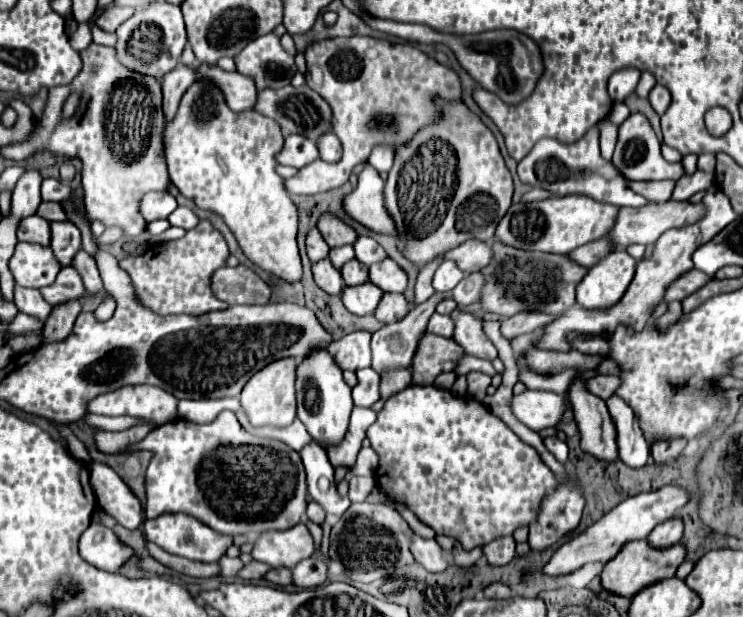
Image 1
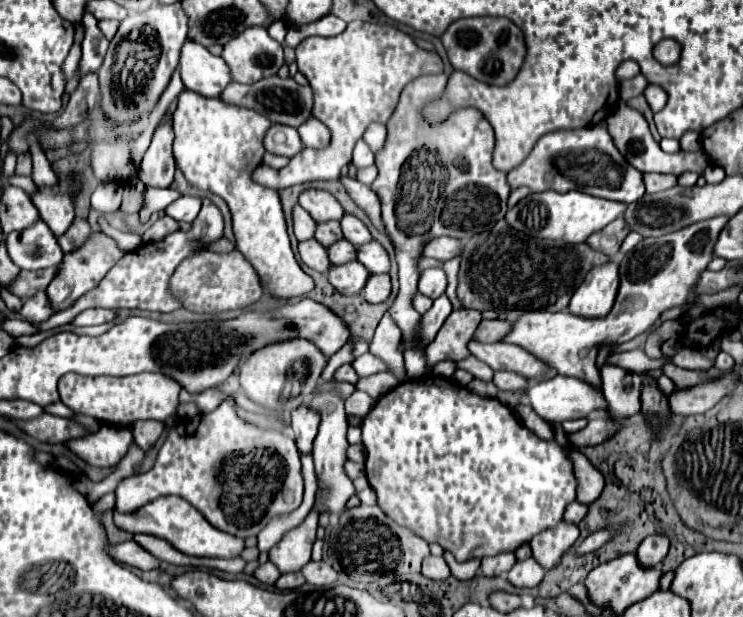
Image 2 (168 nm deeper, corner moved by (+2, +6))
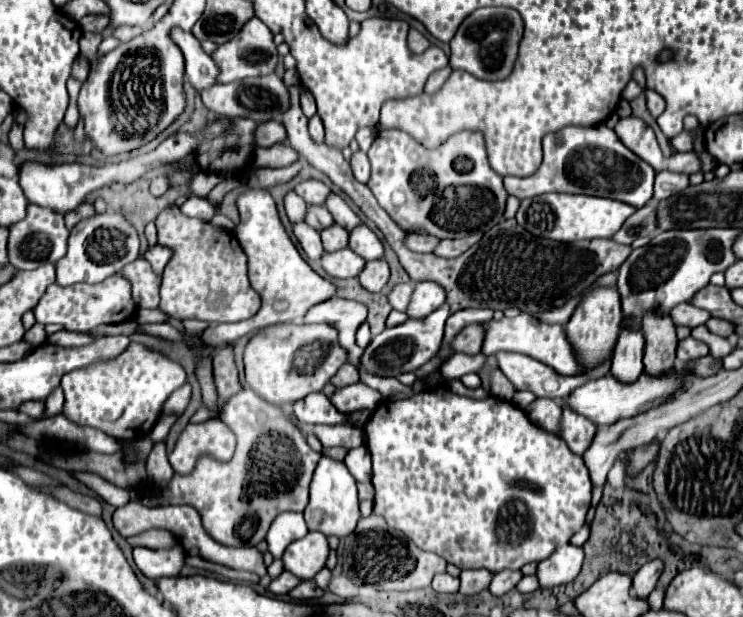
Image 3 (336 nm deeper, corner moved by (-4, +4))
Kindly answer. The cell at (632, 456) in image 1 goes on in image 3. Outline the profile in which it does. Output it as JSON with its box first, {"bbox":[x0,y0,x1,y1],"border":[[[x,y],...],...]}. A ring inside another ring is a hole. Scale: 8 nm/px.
{"bbox":[610,328,644,384],"border":[[[624,328],[620,330],[618,342],[614,346],[612,368],[610,368],[612,376],[618,382],[632,384],[640,378],[640,374],[644,372],[642,348],[644,348],[642,334],[624,334]]]}

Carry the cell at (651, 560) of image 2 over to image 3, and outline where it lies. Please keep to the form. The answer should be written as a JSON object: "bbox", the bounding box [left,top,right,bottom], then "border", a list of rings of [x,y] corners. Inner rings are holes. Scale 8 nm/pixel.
{"bbox":[632,558,664,598],"border":[[[660,558],[652,560],[652,562],[646,562],[636,574],[634,574],[634,580],[632,580],[632,588],[634,588],[634,594],[638,598],[648,598],[648,594],[656,588],[656,582],[660,578],[664,570],[664,562]]]}

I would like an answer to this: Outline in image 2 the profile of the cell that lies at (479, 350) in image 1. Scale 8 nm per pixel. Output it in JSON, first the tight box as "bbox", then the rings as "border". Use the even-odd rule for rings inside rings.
{"bbox":[468,340,548,380],"border":[[[470,340],[468,350],[478,360],[486,362],[492,370],[510,370],[524,376],[526,380],[542,378],[548,372],[544,362],[540,362],[536,356],[532,356],[530,352],[526,352],[516,344],[502,344],[502,342],[480,344],[476,340]]]}

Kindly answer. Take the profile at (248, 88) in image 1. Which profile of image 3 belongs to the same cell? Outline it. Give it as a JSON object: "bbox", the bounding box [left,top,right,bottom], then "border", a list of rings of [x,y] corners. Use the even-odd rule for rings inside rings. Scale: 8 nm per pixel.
{"bbox":[172,30,218,92],"border":[[[172,30],[172,40],[180,46],[186,60],[186,78],[198,92],[218,84],[218,64],[202,50],[202,44],[190,32]]]}

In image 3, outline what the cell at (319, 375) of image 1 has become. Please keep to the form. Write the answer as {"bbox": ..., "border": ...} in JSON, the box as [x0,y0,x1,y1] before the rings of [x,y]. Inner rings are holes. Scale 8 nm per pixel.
{"bbox":[304,454,360,538],"border":[[[322,454],[310,484],[310,504],[304,510],[304,518],[310,530],[320,530],[326,536],[334,534],[338,538],[344,538],[356,528],[356,522],[360,518],[356,480],[342,460],[334,460]]]}

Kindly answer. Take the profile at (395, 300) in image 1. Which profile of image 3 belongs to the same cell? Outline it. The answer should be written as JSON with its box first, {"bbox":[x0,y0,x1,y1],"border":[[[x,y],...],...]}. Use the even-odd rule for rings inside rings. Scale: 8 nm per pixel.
{"bbox":[358,262,390,292],"border":[[[366,262],[364,274],[360,274],[358,280],[368,292],[382,292],[390,280],[388,262]]]}

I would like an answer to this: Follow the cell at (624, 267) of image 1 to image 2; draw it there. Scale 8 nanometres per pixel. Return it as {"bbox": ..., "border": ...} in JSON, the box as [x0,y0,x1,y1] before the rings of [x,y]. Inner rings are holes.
{"bbox":[568,262,618,318],"border":[[[608,262],[598,268],[592,268],[586,274],[586,280],[574,292],[568,310],[576,316],[602,318],[610,312],[618,292],[618,264]]]}

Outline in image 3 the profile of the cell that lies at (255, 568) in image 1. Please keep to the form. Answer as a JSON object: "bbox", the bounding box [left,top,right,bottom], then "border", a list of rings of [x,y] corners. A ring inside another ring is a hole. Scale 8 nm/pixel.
{"bbox":[268,570,300,594],"border":[[[284,570],[278,578],[274,578],[274,580],[270,582],[268,590],[270,590],[272,594],[288,594],[298,582],[300,582],[300,580],[298,580],[294,574],[290,574],[290,572]]]}

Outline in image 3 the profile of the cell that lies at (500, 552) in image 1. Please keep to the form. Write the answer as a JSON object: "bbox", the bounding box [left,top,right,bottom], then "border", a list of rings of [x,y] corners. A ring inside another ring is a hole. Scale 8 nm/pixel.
{"bbox":[490,570,522,596],"border":[[[500,570],[500,572],[496,572],[494,576],[492,576],[492,582],[490,582],[490,592],[492,594],[496,594],[496,596],[502,596],[502,594],[506,594],[508,590],[512,590],[516,584],[518,584],[518,580],[522,578],[522,572],[520,570]]]}

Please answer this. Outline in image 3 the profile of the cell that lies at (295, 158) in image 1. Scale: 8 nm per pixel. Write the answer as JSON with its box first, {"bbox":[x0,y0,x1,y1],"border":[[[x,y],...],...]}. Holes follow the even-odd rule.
{"bbox":[256,122,288,148],"border":[[[264,122],[256,130],[256,144],[260,148],[270,148],[278,142],[286,142],[288,134],[280,122]]]}

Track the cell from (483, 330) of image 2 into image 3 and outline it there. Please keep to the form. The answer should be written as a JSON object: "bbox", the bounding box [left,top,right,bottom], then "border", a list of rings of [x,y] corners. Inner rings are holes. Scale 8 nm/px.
{"bbox":[452,324,484,354],"border":[[[470,324],[466,326],[460,336],[454,338],[452,348],[454,352],[464,352],[464,354],[480,354],[482,344],[484,344],[484,328],[480,324]]]}

